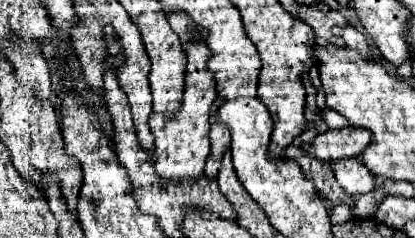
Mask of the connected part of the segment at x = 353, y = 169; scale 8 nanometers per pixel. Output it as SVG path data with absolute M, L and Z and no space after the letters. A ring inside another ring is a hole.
M341 159L331 165L337 183L345 189L347 195L359 195L373 191L375 177L369 175L369 169L359 163L359 159Z

